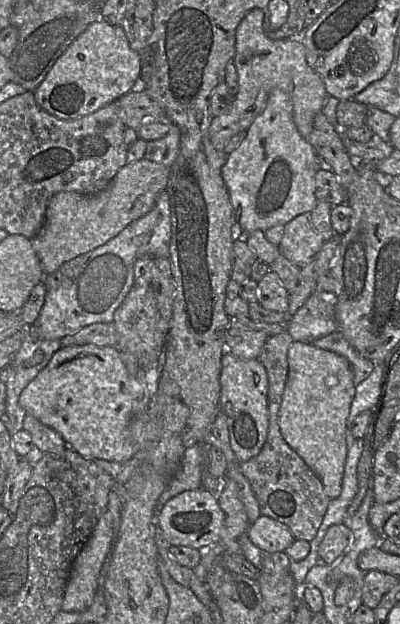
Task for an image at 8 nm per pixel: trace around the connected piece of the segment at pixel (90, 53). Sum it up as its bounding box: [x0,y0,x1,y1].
[34,18,140,120]

